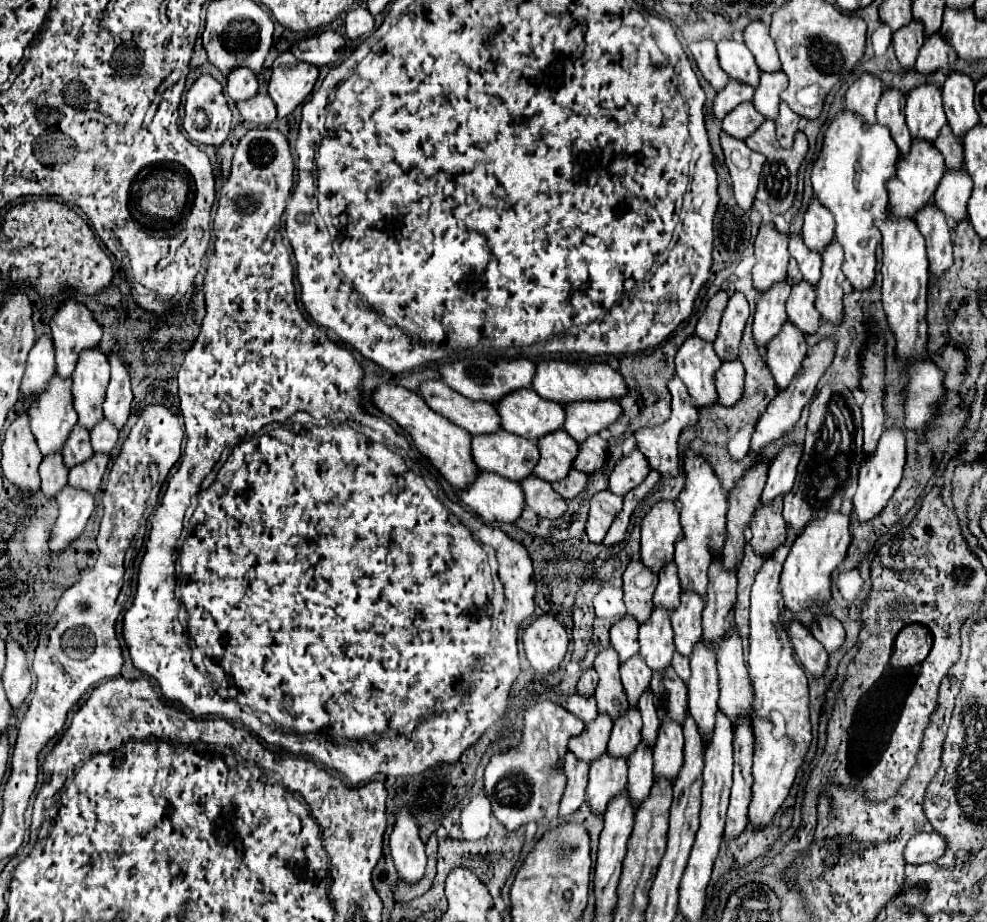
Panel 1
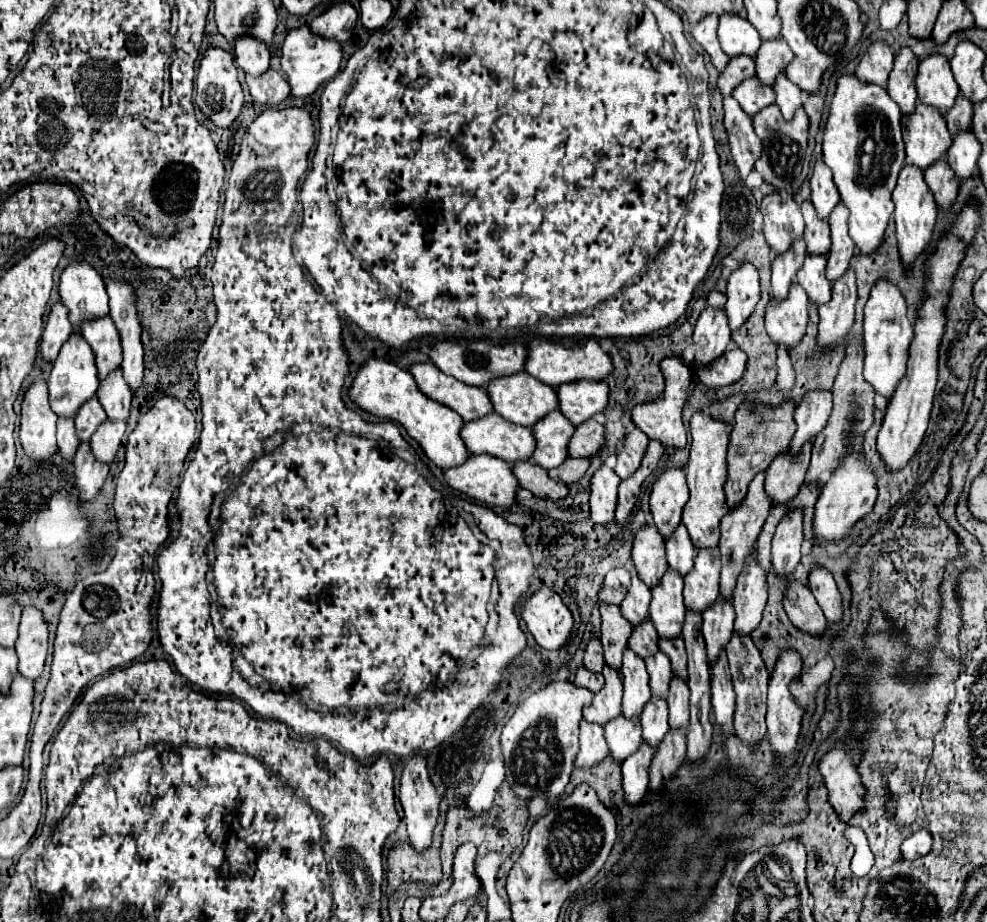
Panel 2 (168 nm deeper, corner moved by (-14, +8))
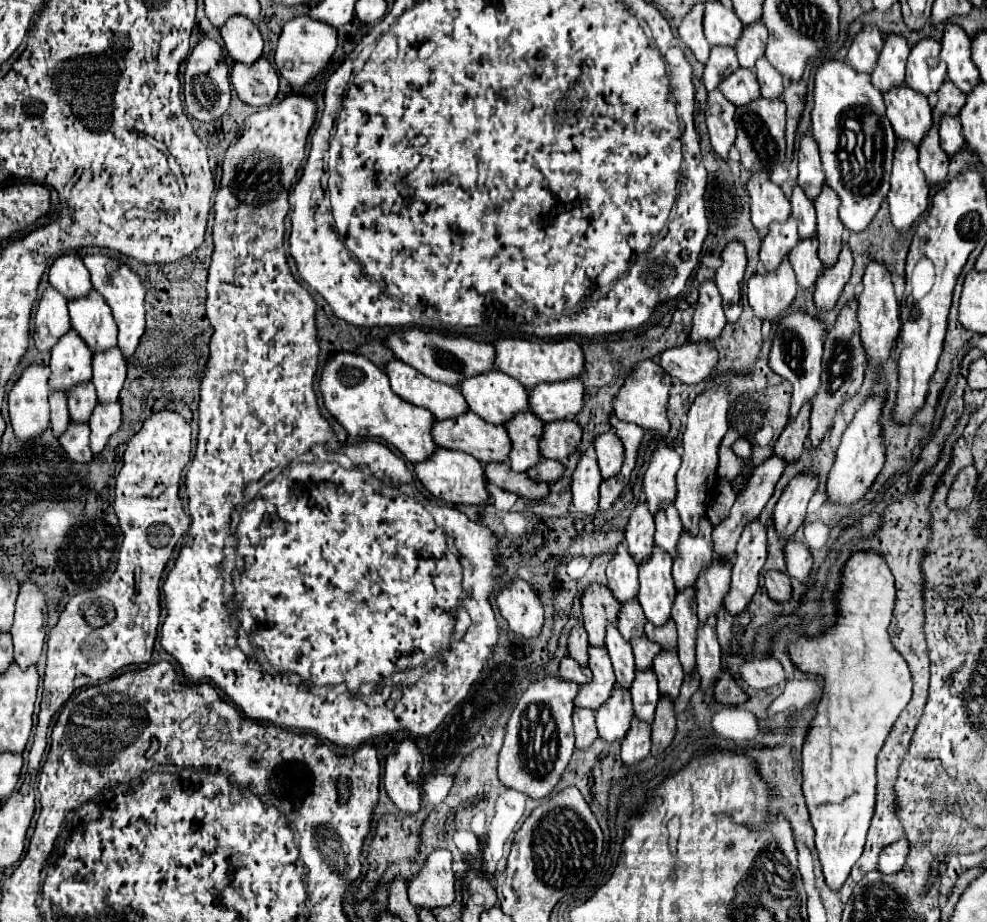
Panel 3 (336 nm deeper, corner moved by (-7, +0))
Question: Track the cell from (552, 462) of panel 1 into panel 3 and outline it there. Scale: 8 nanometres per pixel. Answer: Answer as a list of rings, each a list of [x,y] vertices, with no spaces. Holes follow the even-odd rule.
[[[521,412],[505,424],[513,442],[509,454],[509,466],[517,472],[527,472],[541,460],[541,430],[543,422],[533,412]]]

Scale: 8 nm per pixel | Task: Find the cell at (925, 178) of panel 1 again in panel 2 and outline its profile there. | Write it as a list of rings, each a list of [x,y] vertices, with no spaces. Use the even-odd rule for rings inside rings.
[[[916,102],[914,110],[902,116],[902,134],[906,142],[906,162],[920,166],[922,170],[944,158],[944,152],[952,142],[942,112],[922,102]]]

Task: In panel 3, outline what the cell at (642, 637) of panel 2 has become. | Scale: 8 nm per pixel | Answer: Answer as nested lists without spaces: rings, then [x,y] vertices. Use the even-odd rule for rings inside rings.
[[[637,600],[633,602],[627,602],[625,606],[621,606],[621,612],[619,612],[619,622],[617,622],[617,628],[621,632],[621,636],[631,642],[633,638],[641,638],[643,636],[643,628],[645,628],[645,614],[639,606]]]

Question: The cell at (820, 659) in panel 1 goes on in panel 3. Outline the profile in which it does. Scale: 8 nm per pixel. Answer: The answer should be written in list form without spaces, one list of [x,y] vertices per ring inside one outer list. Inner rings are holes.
[[[767,572],[765,574],[765,586],[767,586],[767,592],[769,592],[769,598],[775,600],[777,604],[787,604],[791,602],[791,580],[787,574],[783,572]]]

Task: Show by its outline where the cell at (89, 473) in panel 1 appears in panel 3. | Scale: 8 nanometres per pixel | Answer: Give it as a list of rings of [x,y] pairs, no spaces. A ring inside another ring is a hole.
[[[119,402],[111,404],[97,404],[97,408],[91,414],[89,428],[91,428],[91,452],[99,454],[109,438],[119,430],[121,424],[121,406]]]

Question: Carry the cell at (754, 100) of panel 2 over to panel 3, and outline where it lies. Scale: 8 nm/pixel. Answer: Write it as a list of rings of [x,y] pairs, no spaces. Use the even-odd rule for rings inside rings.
[[[739,68],[737,72],[729,74],[719,84],[719,92],[735,106],[745,106],[761,96],[759,82],[757,82],[755,74],[751,70],[745,70],[745,68]]]

